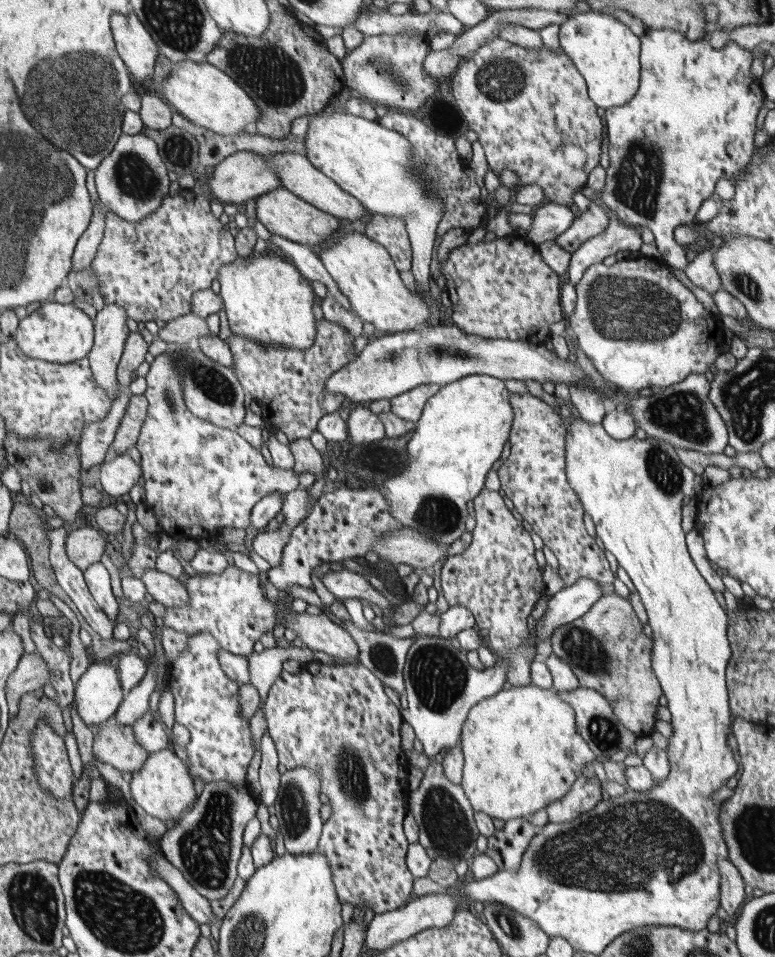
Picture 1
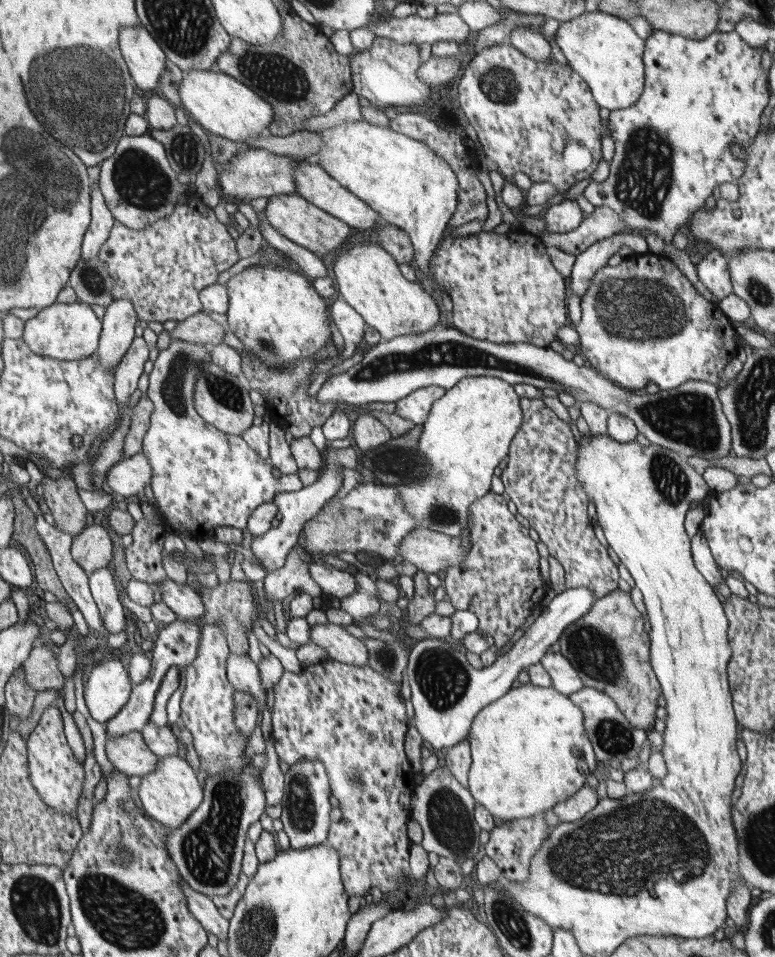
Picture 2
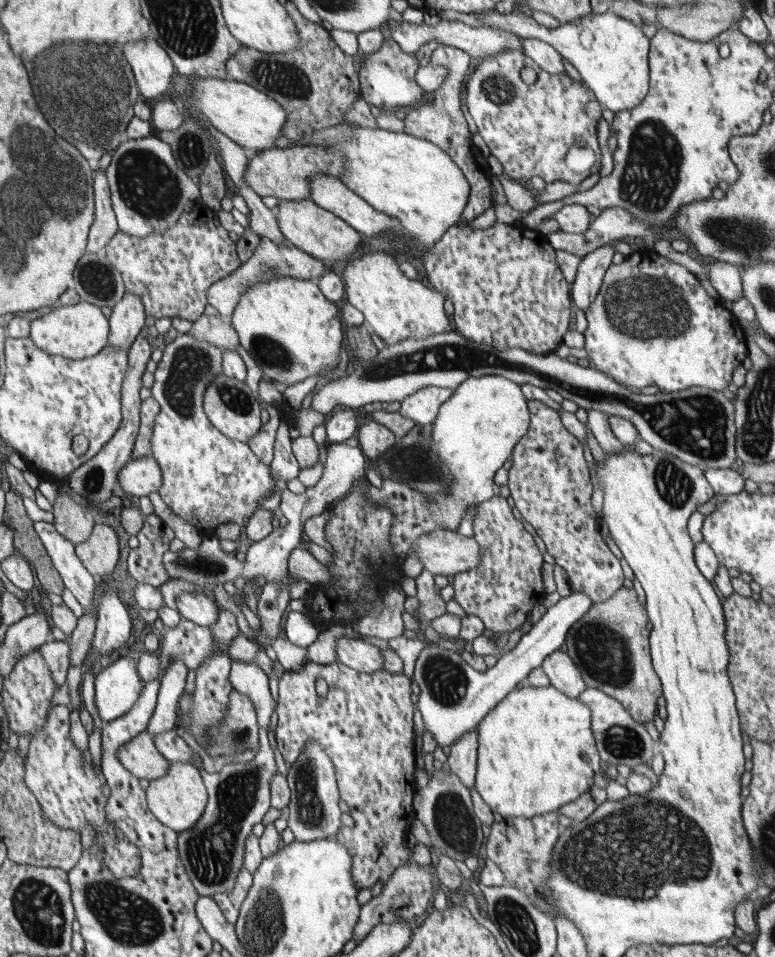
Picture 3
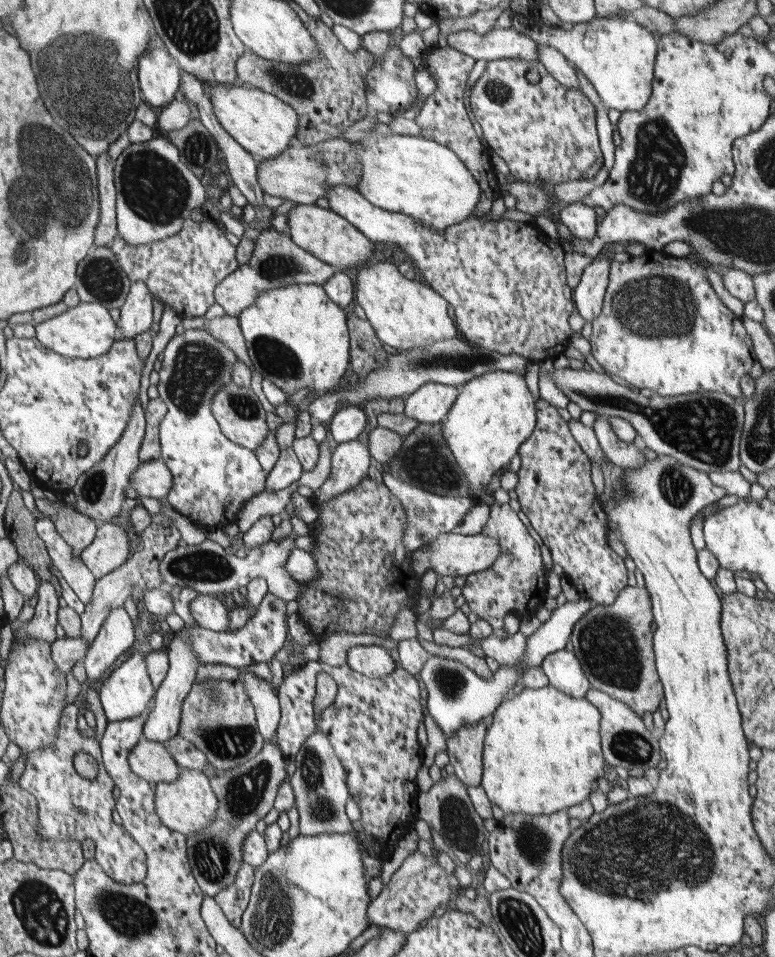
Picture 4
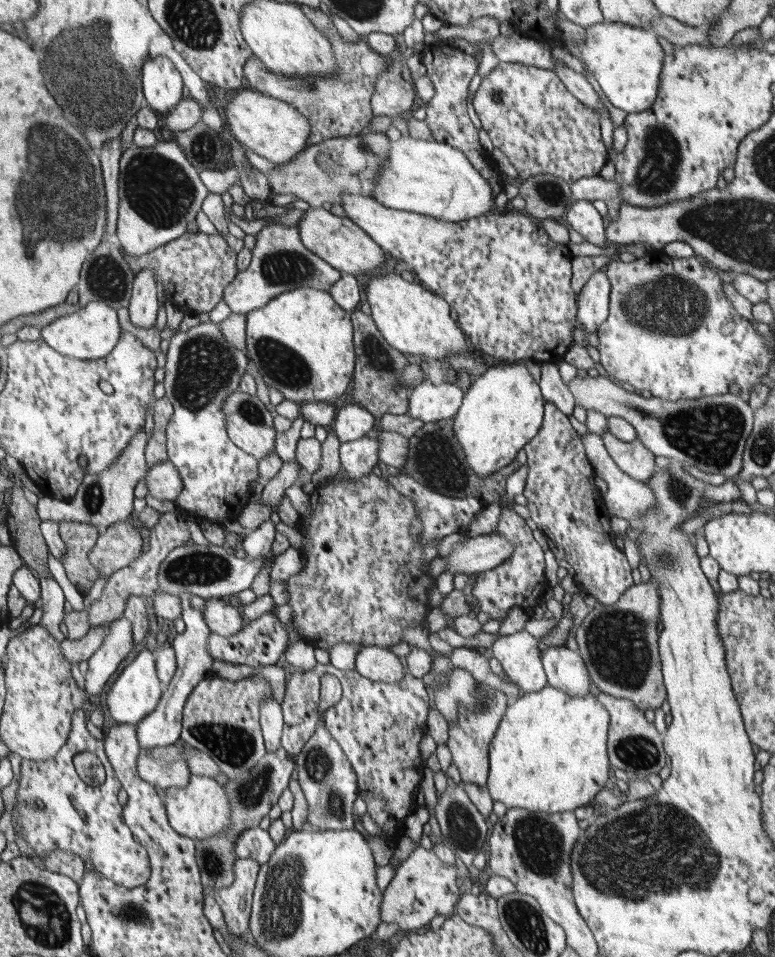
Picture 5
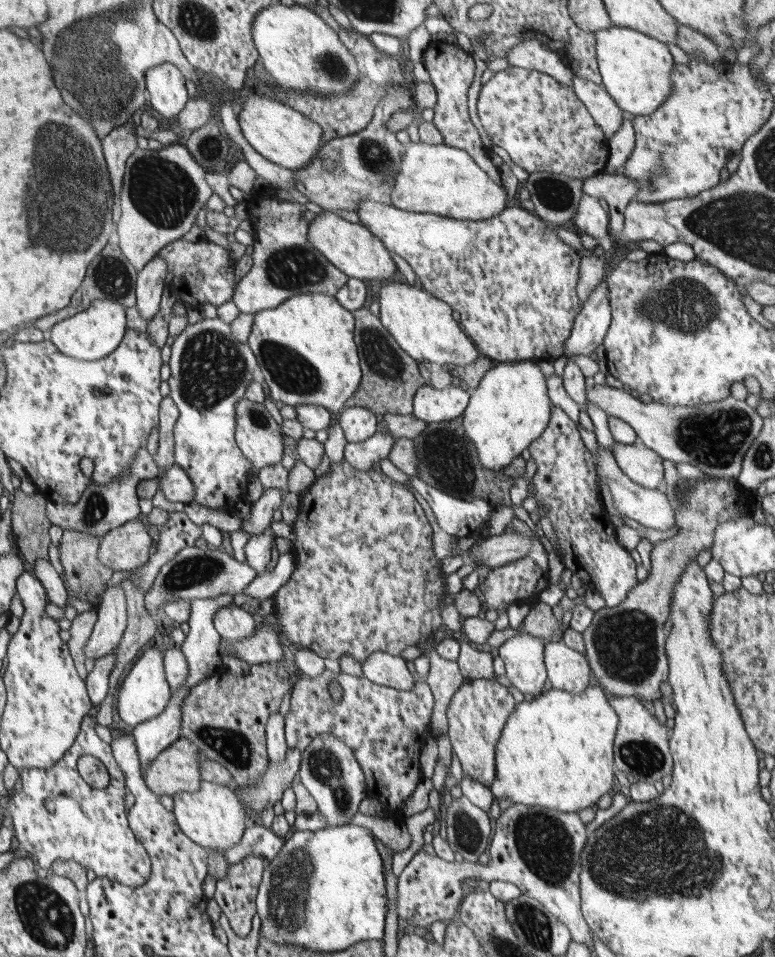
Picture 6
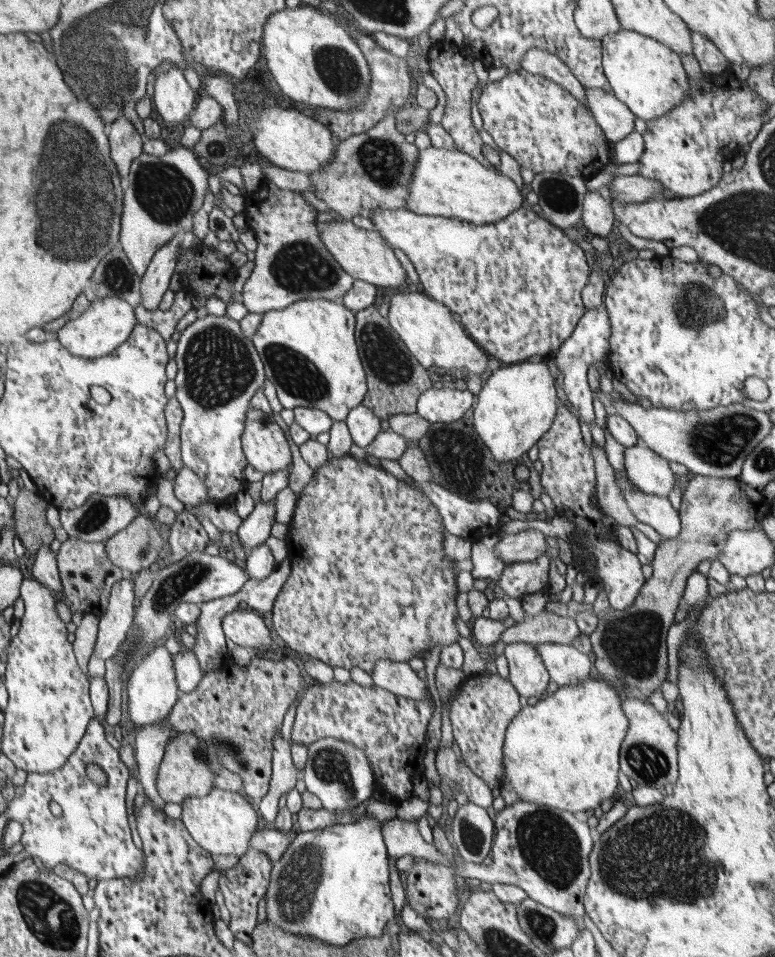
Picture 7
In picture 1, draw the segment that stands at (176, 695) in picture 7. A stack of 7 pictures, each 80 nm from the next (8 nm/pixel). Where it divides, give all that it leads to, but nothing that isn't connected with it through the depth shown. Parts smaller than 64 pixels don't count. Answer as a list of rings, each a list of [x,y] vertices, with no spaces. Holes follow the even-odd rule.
[[[108,661],[93,662],[74,685],[74,710],[91,730],[116,717],[124,698],[118,670]]]

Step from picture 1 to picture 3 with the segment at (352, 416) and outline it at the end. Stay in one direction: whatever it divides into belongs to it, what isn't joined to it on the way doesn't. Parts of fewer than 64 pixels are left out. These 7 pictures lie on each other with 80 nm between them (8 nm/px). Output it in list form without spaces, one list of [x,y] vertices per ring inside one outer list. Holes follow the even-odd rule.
[[[371,420],[358,427],[358,439],[354,439],[365,456],[380,458],[387,450],[390,450],[398,441],[395,434],[385,426]]]

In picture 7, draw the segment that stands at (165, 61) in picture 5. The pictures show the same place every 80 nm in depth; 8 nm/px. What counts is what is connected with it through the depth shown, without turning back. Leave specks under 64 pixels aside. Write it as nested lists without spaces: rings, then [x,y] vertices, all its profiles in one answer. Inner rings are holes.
[[[174,66],[166,73],[157,74],[152,97],[154,114],[160,114],[162,120],[180,129],[193,112],[194,102],[196,94],[184,80],[180,68]]]

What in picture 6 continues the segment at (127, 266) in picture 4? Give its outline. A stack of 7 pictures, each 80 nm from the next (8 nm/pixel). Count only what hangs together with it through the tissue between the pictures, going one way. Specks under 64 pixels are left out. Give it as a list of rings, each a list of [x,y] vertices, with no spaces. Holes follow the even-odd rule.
[[[182,238],[167,245],[155,257],[166,260],[170,280],[176,283],[176,290],[184,296],[185,304],[201,308],[205,302],[219,307],[233,298],[234,260],[230,255],[230,249],[206,238],[199,238],[197,242],[187,242]]]

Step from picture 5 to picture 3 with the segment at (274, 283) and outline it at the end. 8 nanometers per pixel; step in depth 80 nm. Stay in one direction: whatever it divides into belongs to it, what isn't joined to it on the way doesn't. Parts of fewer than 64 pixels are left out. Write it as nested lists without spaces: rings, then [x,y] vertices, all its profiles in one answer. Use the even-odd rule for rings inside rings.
[[[262,237],[254,255],[248,261],[244,261],[237,272],[231,273],[226,279],[210,286],[207,293],[209,304],[214,306],[219,314],[227,319],[237,308],[241,296],[257,282],[268,282],[270,279],[276,279],[276,277],[290,277],[318,282],[318,279],[327,274],[330,266],[328,263],[306,253],[293,245],[274,244],[274,242]]]

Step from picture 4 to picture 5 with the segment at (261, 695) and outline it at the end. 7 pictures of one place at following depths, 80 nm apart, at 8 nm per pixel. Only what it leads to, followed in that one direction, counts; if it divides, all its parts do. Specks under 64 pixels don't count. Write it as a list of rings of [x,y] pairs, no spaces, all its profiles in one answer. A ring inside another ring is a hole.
[[[274,698],[264,699],[260,703],[260,728],[267,752],[274,753],[281,748],[282,726],[283,712],[281,705]]]

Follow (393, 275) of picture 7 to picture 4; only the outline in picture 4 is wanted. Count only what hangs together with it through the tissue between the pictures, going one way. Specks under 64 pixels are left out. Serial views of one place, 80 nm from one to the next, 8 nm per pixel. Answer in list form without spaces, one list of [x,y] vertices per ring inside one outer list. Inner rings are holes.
[[[297,204],[287,213],[288,231],[292,242],[302,247],[321,262],[331,265],[337,271],[342,269],[364,267],[374,260],[374,244],[360,230],[354,228],[344,217],[338,216],[330,209],[317,205]]]

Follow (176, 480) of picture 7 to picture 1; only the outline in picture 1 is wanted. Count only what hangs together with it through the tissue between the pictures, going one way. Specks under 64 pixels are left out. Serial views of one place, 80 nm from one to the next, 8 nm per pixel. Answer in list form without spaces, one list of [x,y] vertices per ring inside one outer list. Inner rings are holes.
[[[118,454],[110,462],[102,462],[94,471],[104,488],[107,501],[122,500],[128,497],[132,486],[142,478],[141,462],[135,462],[129,454]]]

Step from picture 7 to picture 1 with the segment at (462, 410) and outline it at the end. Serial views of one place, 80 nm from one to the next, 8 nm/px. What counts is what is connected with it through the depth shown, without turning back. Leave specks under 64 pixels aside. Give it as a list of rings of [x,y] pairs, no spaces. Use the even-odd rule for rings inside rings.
[[[424,384],[404,392],[404,394],[399,394],[390,400],[391,411],[398,418],[418,422],[426,401],[432,398],[440,390],[440,387],[437,384]]]

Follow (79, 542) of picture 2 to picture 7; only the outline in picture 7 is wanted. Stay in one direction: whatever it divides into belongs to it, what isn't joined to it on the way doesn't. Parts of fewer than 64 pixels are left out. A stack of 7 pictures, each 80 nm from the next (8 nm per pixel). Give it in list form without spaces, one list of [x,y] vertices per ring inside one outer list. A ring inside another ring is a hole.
[[[146,514],[138,516],[132,524],[105,542],[109,559],[124,570],[139,573],[159,560],[164,540],[156,524]]]

